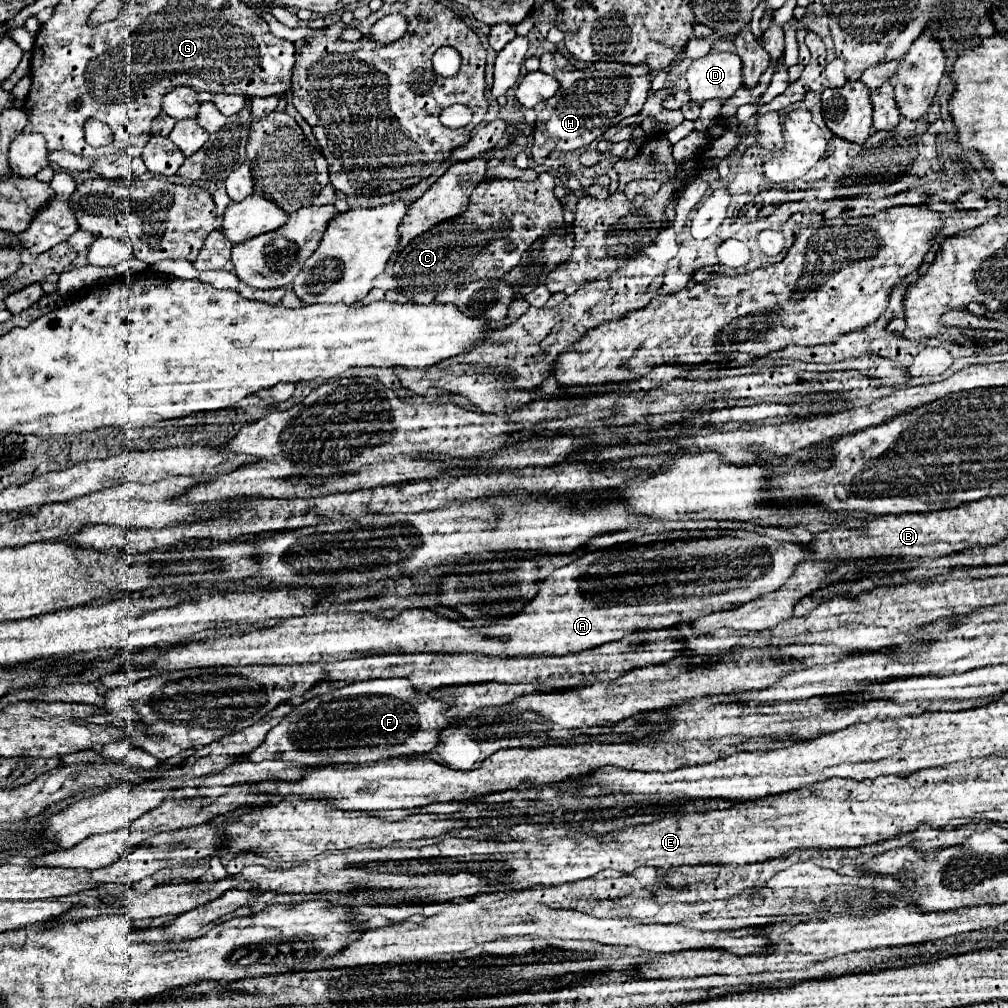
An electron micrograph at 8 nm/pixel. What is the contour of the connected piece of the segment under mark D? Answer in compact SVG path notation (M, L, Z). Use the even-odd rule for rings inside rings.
M708 53L692 61L686 81L692 101L702 103L712 97L726 101L742 85L742 61L736 53Z

